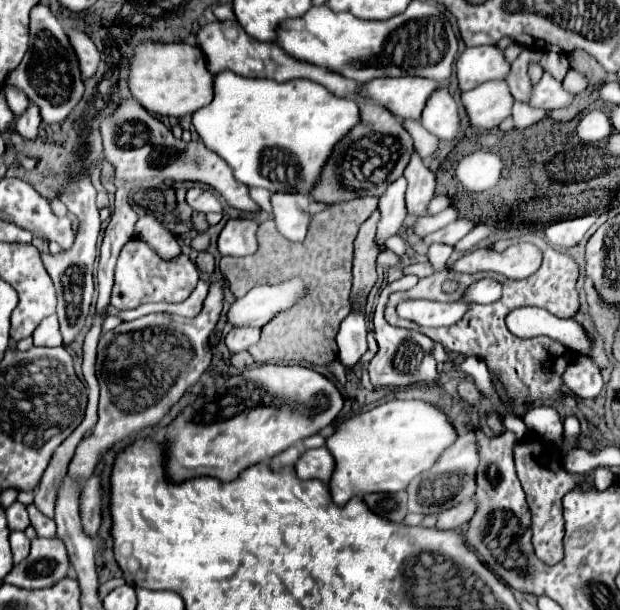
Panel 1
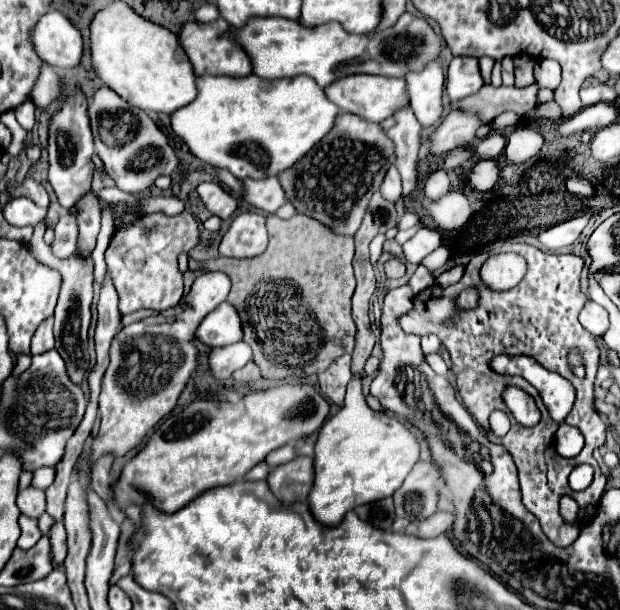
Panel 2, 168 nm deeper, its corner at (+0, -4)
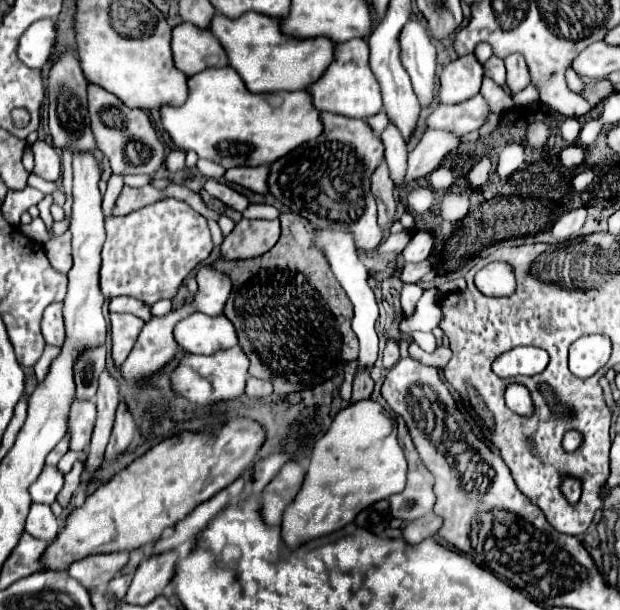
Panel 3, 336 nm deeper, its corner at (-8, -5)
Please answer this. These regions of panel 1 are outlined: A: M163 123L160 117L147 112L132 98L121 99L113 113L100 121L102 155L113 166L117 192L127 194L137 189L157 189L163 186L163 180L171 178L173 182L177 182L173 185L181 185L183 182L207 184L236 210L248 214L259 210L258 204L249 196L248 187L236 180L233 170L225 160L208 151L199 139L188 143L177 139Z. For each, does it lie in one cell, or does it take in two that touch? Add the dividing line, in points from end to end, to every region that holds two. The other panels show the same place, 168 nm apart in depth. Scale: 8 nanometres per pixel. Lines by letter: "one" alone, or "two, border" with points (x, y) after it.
A: one

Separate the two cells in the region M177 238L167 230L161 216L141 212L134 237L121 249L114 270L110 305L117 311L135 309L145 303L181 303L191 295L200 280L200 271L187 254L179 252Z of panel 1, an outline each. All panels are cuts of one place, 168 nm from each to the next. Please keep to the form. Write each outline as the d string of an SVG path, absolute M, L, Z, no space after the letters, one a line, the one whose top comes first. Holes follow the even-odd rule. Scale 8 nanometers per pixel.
M141 212L136 222L134 237L140 237L160 253L161 257L175 257L179 253L177 238L167 230L161 221L161 216L155 213Z
M130 237L121 249L114 270L110 305L117 311L135 309L145 303L181 303L191 295L200 280L200 271L187 254L161 257L156 249L140 237Z

